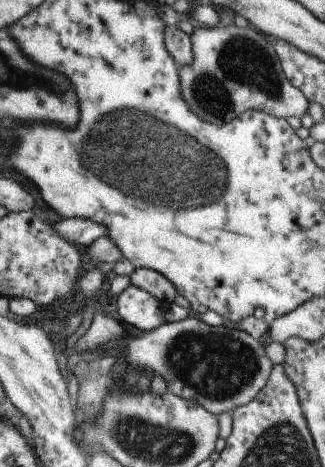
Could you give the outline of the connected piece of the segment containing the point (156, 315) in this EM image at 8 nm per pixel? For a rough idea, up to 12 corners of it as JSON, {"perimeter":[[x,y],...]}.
{"perimeter":[[132,284],[118,295],[124,323],[145,332],[166,323],[170,302]]}

